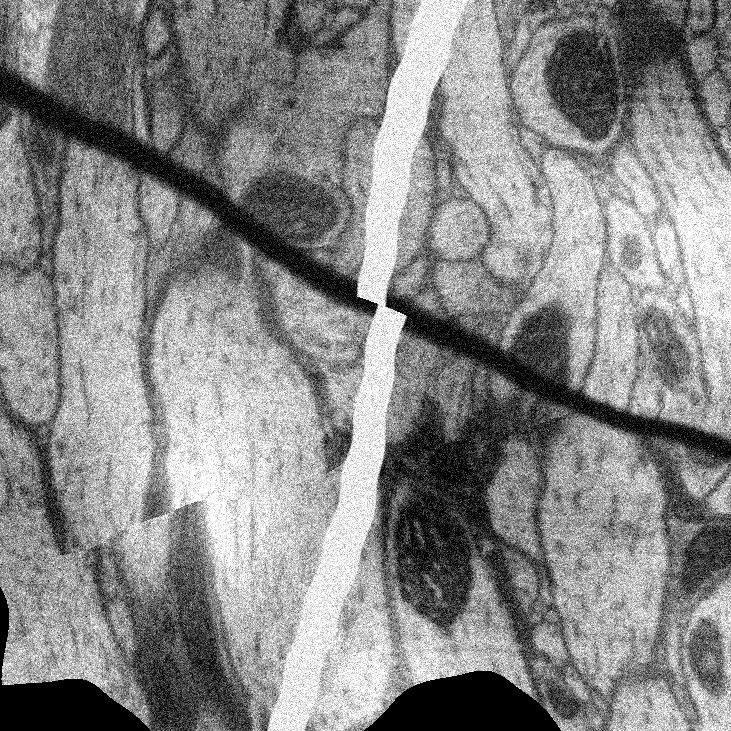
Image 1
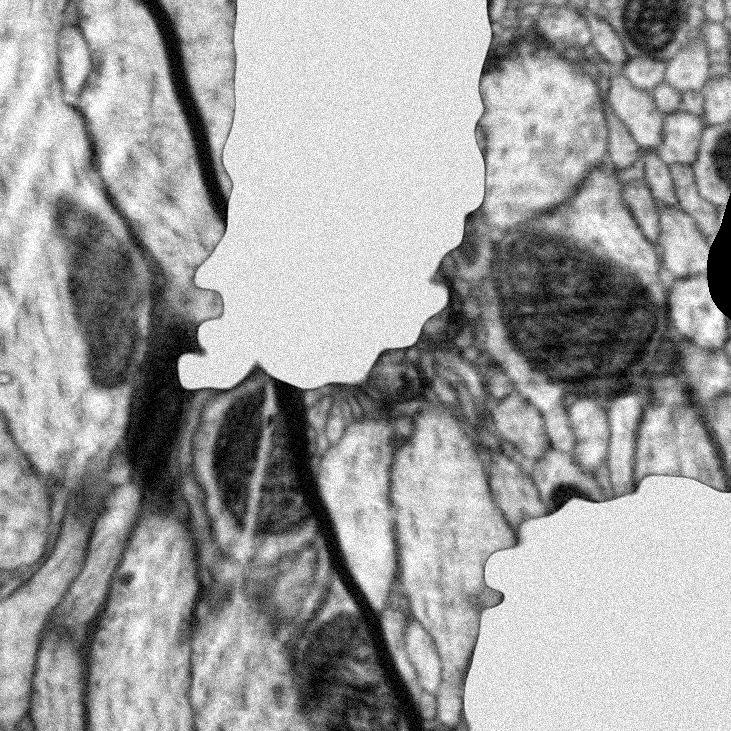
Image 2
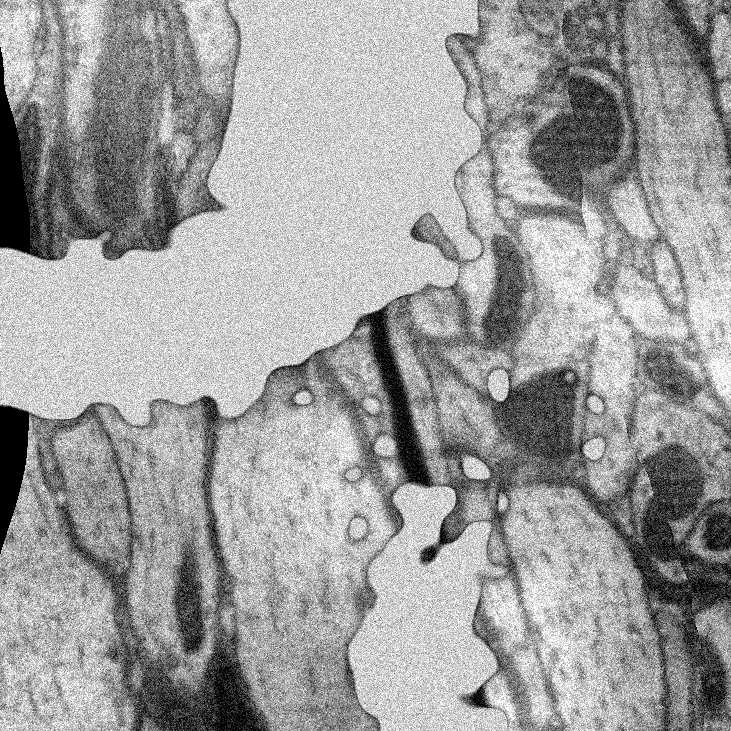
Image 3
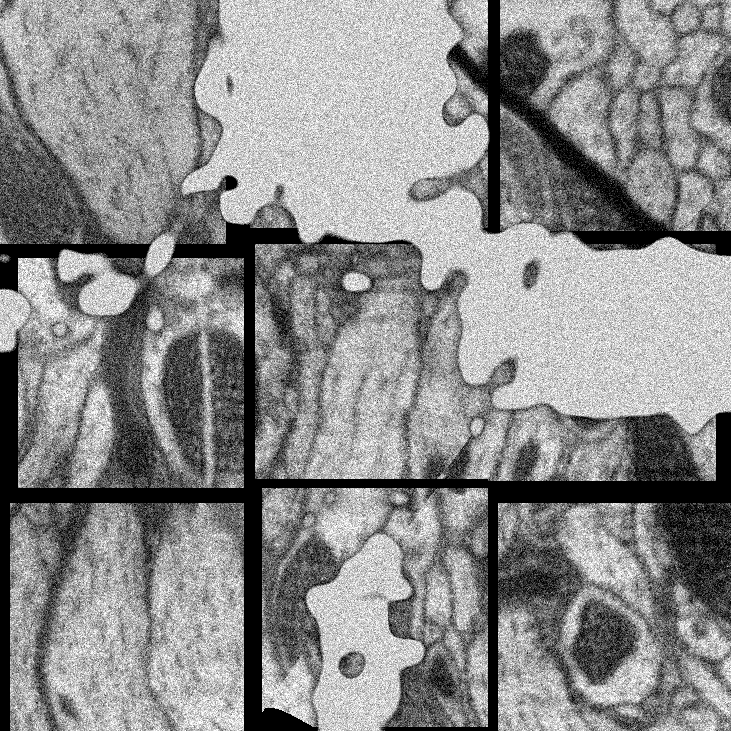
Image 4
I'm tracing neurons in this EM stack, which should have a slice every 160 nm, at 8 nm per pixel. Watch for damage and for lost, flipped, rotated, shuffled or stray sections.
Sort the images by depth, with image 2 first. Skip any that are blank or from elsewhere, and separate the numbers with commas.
2, 4, 1, 3

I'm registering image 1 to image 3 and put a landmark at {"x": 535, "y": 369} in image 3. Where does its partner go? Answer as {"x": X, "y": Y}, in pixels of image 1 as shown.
{"x": 554, "y": 288}

